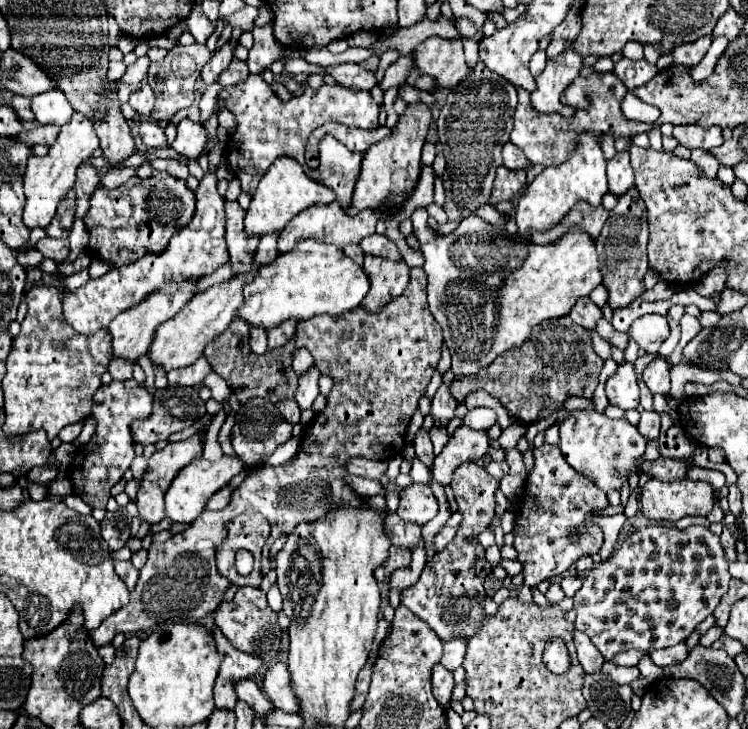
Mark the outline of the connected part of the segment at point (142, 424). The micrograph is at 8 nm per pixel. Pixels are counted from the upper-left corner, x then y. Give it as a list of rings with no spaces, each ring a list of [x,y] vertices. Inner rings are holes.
[[[176,386],[156,390],[154,412],[150,418],[132,424],[132,438],[142,446],[154,444],[158,440],[166,440],[178,430],[192,426],[204,414],[204,400],[194,388]]]

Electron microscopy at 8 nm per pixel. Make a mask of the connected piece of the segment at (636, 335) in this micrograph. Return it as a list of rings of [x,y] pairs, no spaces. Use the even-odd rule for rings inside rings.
[[[646,314],[642,318],[638,318],[630,330],[628,330],[630,338],[634,338],[634,342],[644,350],[644,352],[652,352],[656,354],[660,344],[668,338],[670,334],[670,326],[666,322],[664,316],[658,314]]]

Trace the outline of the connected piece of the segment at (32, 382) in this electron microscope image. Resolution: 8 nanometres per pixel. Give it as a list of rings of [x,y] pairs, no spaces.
[[[34,286],[28,292],[28,314],[22,322],[22,330],[16,340],[12,340],[12,350],[6,358],[6,376],[2,378],[4,390],[4,434],[6,436],[24,436],[34,430],[46,430],[48,440],[56,438],[58,432],[72,422],[82,422],[90,416],[90,402],[94,390],[102,384],[102,374],[110,364],[110,346],[106,346],[106,330],[100,330],[94,336],[78,334],[62,314],[62,300],[54,286]]]

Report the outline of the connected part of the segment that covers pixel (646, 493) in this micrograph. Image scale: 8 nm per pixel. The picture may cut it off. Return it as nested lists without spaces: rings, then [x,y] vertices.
[[[650,480],[642,490],[642,514],[650,520],[678,522],[684,516],[708,516],[714,504],[714,490],[708,482]]]

